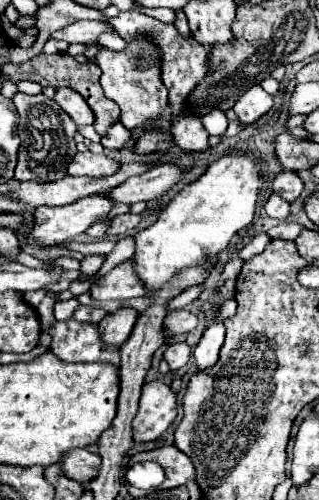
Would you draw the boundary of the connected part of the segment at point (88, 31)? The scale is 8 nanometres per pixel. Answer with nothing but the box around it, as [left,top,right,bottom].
[51,21,115,43]

